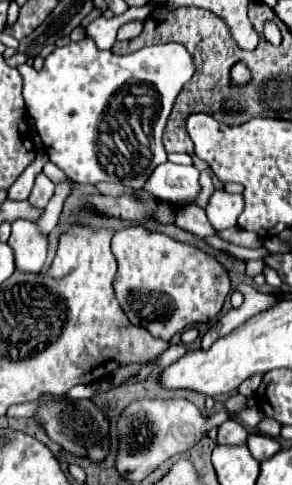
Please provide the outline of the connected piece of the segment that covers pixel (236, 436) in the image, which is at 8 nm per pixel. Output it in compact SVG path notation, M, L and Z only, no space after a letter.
M229 419L219 427L219 435L217 435L219 445L245 445L247 439L249 439L249 431L235 419Z

